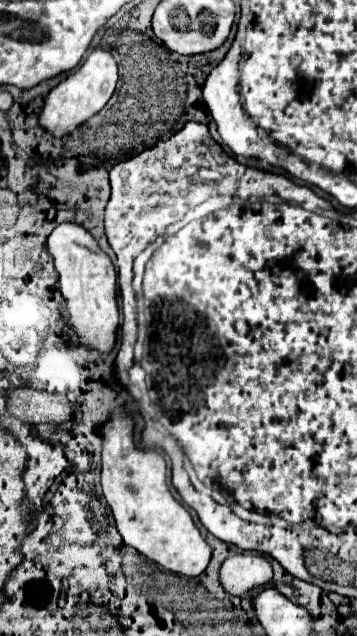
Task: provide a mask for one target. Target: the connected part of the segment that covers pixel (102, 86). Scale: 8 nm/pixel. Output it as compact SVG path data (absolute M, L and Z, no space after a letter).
M102 48L88 54L86 62L70 74L66 80L62 80L44 100L44 108L40 114L40 128L44 128L50 136L62 138L72 134L76 128L80 128L88 118L98 114L106 102L112 98L114 88L118 82L118 66L116 60Z

